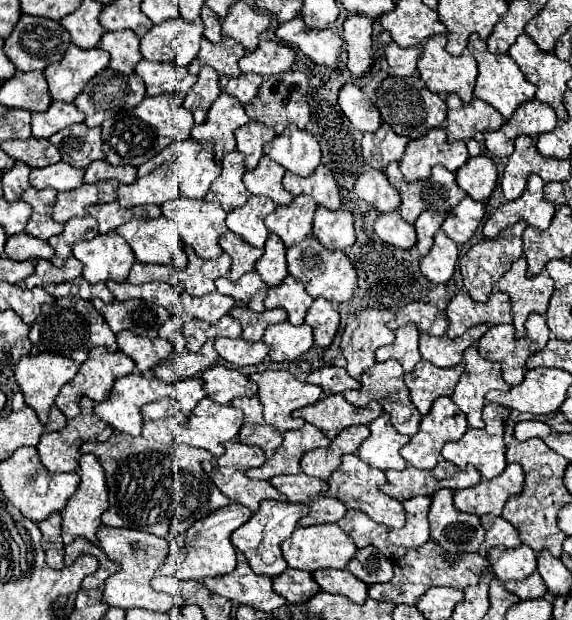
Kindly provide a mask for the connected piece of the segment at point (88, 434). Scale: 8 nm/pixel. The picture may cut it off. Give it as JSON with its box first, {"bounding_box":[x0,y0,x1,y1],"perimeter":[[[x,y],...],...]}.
{"bounding_box":[36,398,112,472],"perimeter":[[[80,398],[80,414],[72,420],[66,422],[66,428],[60,432],[48,432],[40,438],[40,444],[36,446],[42,464],[50,470],[50,472],[72,472],[78,468],[78,458],[80,458],[80,446],[84,442],[104,442],[112,436],[112,428],[102,422],[96,414],[94,414],[94,400],[90,398]]]}

